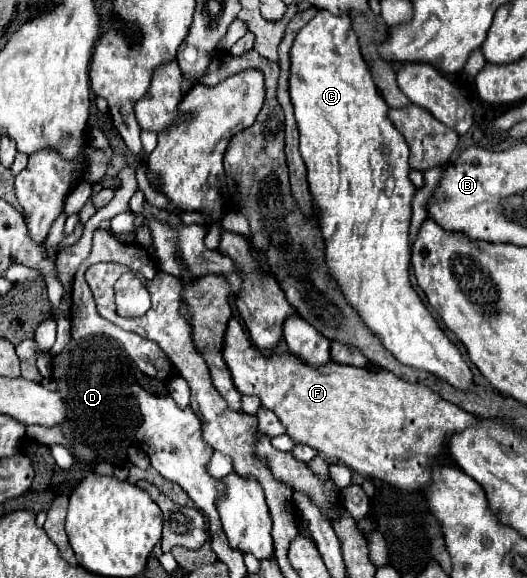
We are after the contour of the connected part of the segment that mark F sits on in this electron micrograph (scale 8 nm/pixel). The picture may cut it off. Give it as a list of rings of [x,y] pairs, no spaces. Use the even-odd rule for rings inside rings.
[[[233,317],[227,325],[223,357],[233,375],[237,391],[243,395],[257,395],[265,409],[275,411],[281,423],[287,427],[287,435],[295,443],[305,443],[319,453],[329,455],[331,459],[343,461],[343,465],[347,465],[351,471],[365,477],[377,477],[383,483],[389,483],[401,491],[425,491],[425,487],[429,487],[429,481],[433,479],[433,463],[435,459],[441,461],[449,437],[477,423],[475,415],[463,411],[451,401],[445,401],[429,387],[419,383],[407,383],[387,369],[337,365],[333,361],[325,367],[311,369],[287,351],[261,353],[257,351],[247,329],[237,317]]]

